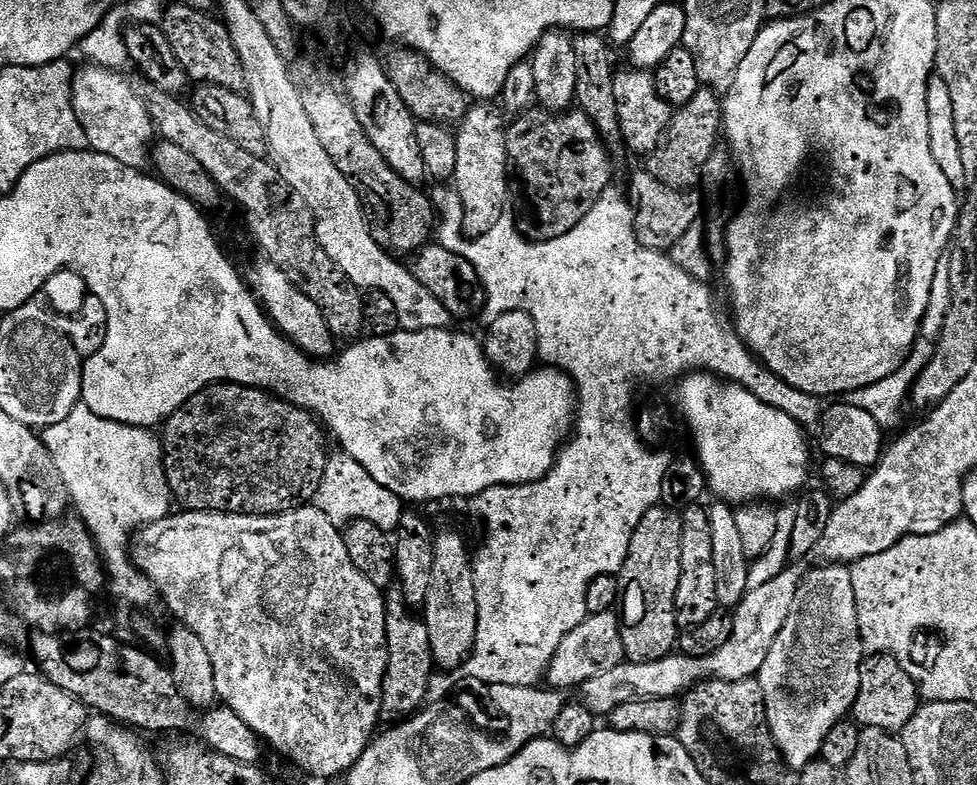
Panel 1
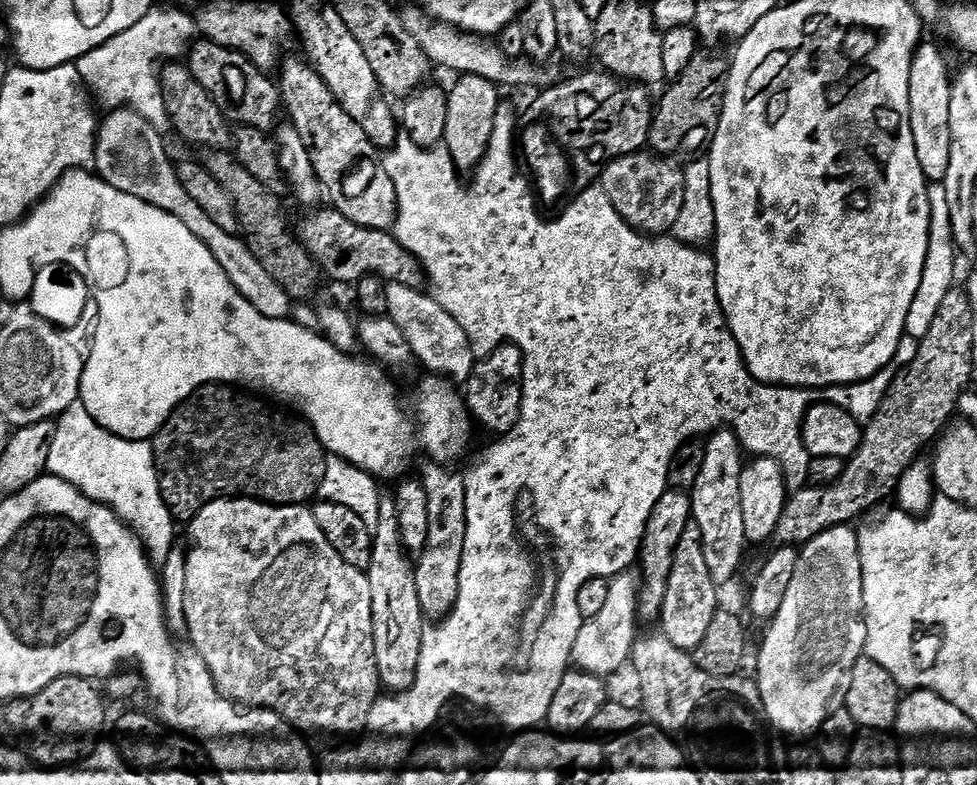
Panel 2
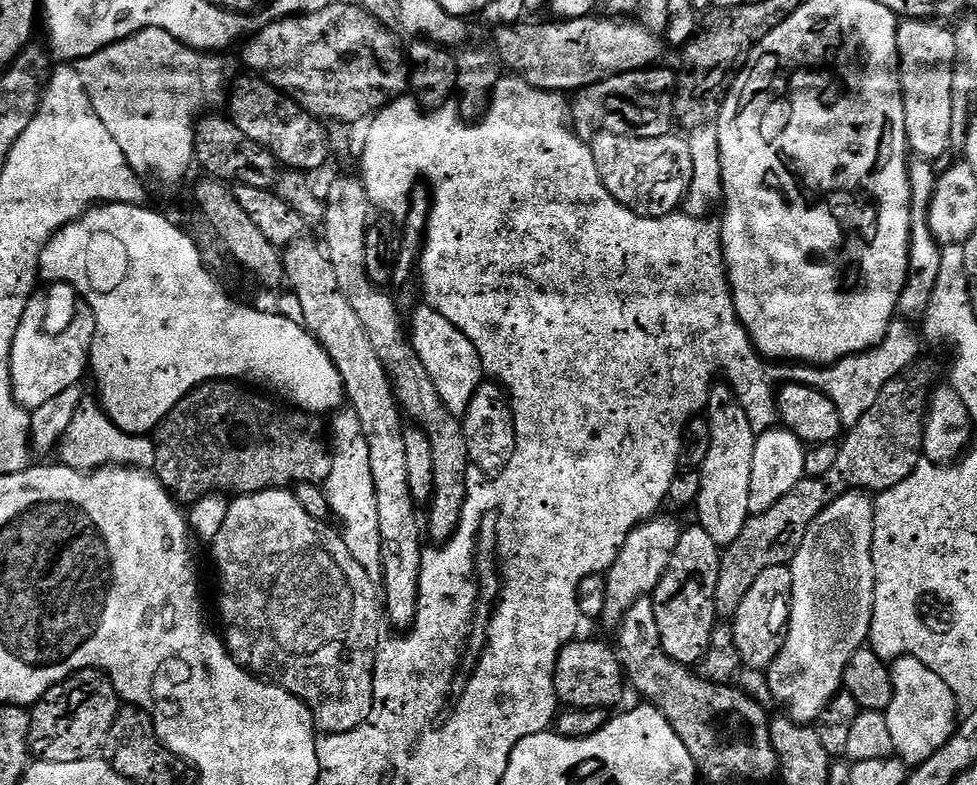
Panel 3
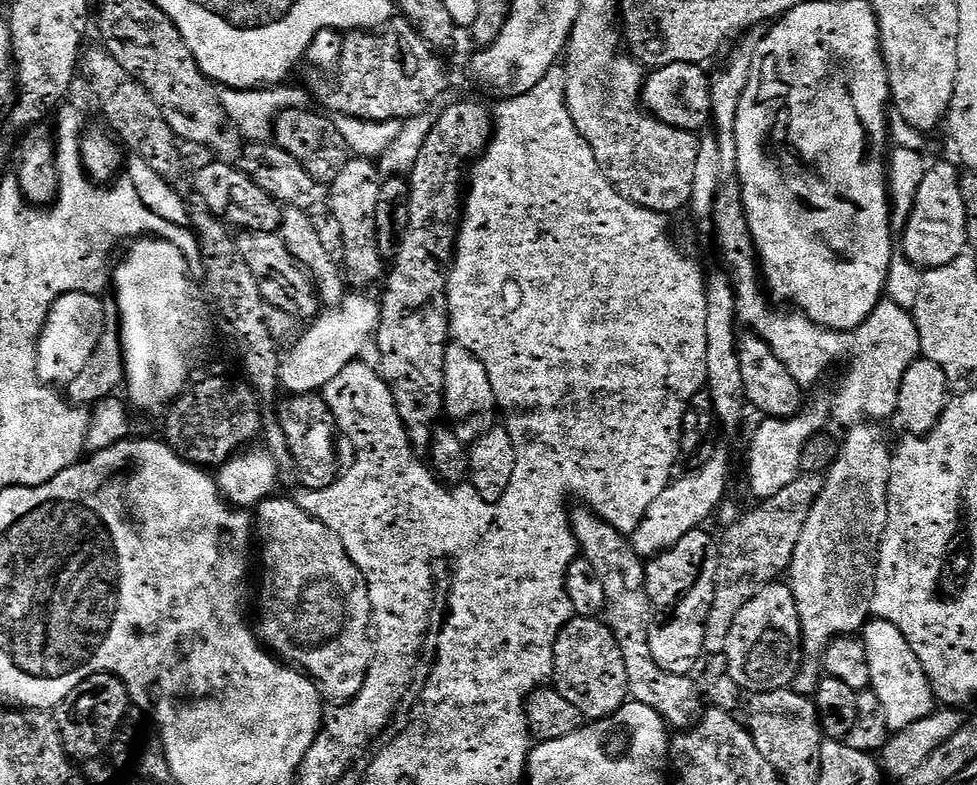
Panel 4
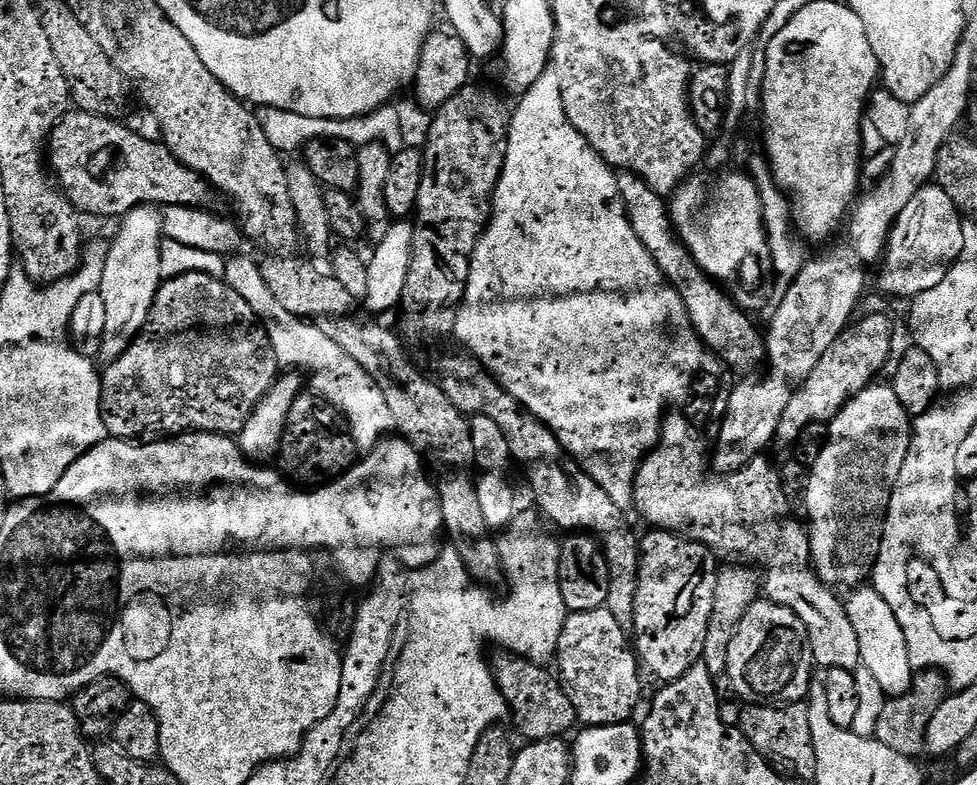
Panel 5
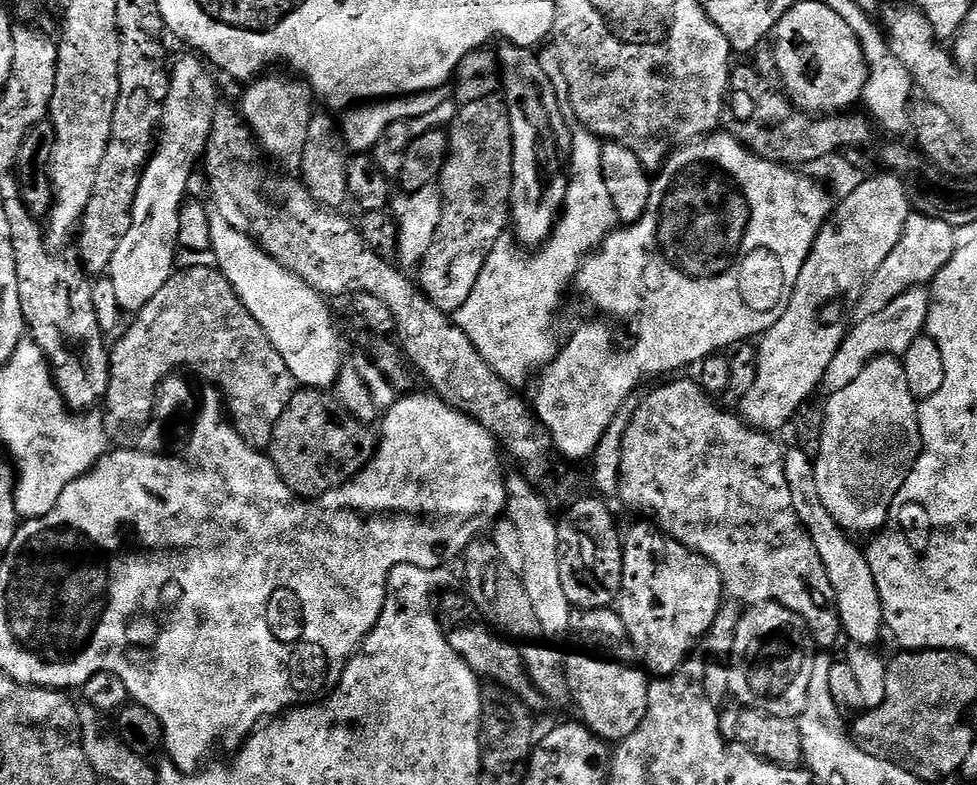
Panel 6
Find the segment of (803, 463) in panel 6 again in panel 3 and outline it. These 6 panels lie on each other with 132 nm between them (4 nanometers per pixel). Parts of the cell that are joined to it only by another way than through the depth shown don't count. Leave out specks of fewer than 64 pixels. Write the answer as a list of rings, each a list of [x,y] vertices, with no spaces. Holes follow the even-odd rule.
[[[902,656],[891,661],[890,671],[894,698],[884,713],[886,726],[890,726],[890,738],[894,738],[894,753],[909,766],[926,762],[956,733],[958,727],[958,709],[950,686],[930,670],[922,666],[918,658]]]

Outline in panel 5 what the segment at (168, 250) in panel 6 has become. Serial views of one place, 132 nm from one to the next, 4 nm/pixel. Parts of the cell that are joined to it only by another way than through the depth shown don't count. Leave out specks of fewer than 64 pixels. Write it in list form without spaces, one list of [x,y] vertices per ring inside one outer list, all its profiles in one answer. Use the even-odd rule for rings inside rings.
[[[155,205],[132,208],[122,219],[120,230],[109,245],[98,291],[106,304],[106,321],[99,357],[112,363],[136,339],[148,320],[157,290],[164,281],[161,274],[161,252],[164,241],[163,211]]]

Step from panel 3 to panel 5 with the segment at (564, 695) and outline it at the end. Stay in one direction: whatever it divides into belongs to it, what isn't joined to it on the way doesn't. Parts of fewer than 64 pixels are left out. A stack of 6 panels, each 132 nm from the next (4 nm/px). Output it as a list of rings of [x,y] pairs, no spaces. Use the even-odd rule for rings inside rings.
[[[606,606],[585,612],[573,612],[569,615],[556,647],[555,659],[560,660],[558,676],[570,702],[574,702],[576,719],[581,725],[622,724],[633,719],[632,715],[635,714],[636,707],[640,704],[642,668],[638,663],[637,653],[630,643],[629,633],[620,625],[618,618],[614,618],[614,614],[610,614],[610,610]]]

